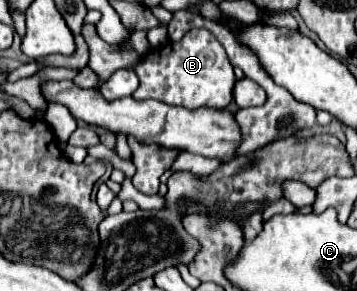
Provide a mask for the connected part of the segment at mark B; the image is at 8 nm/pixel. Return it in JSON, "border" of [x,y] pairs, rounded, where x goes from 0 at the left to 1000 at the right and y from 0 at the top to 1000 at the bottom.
{"border":[[[538,100],[515,120],[510,141],[465,148],[448,168],[420,168],[409,182],[409,203],[381,230],[381,258],[392,265],[392,299],[375,313],[375,340],[443,340],[471,361],[504,361],[504,368],[639,368],[650,347],[650,306],[661,285],[655,237],[644,210],[633,203],[633,182],[622,155],[605,141],[605,127],[577,100]]]}

